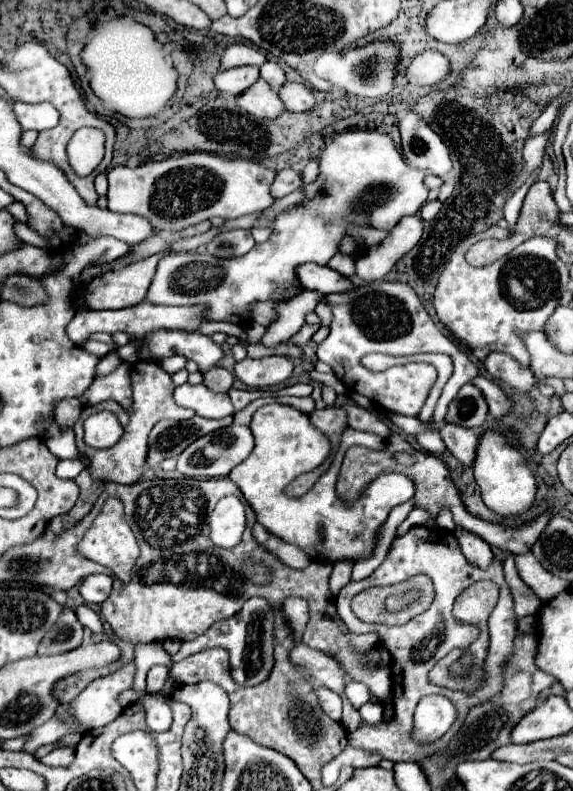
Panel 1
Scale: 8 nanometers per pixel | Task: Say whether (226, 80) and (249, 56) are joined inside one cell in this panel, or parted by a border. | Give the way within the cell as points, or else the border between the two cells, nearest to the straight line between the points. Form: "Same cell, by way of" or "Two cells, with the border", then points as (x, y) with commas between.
Two cells, with the border (220, 70), (228, 71), (229, 69), (242, 68), (242, 66), (255, 66), (260, 68)

